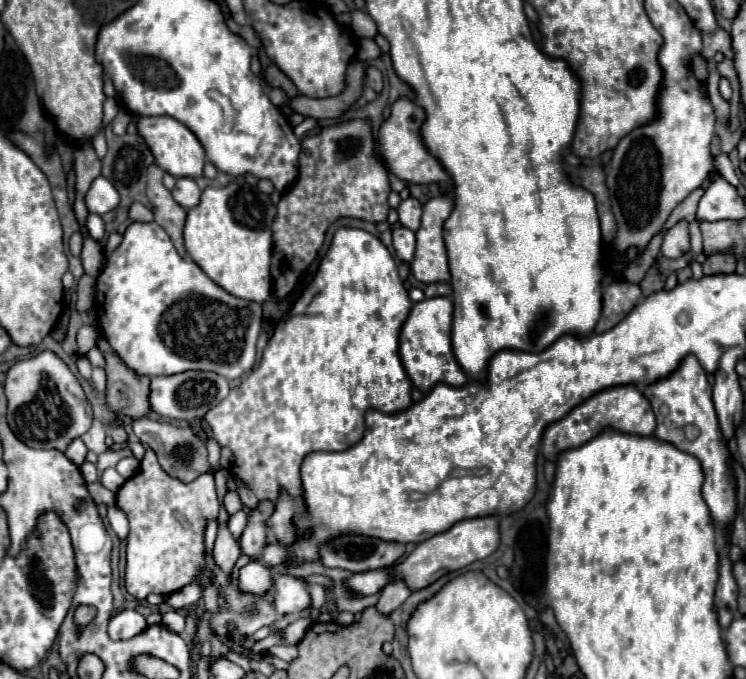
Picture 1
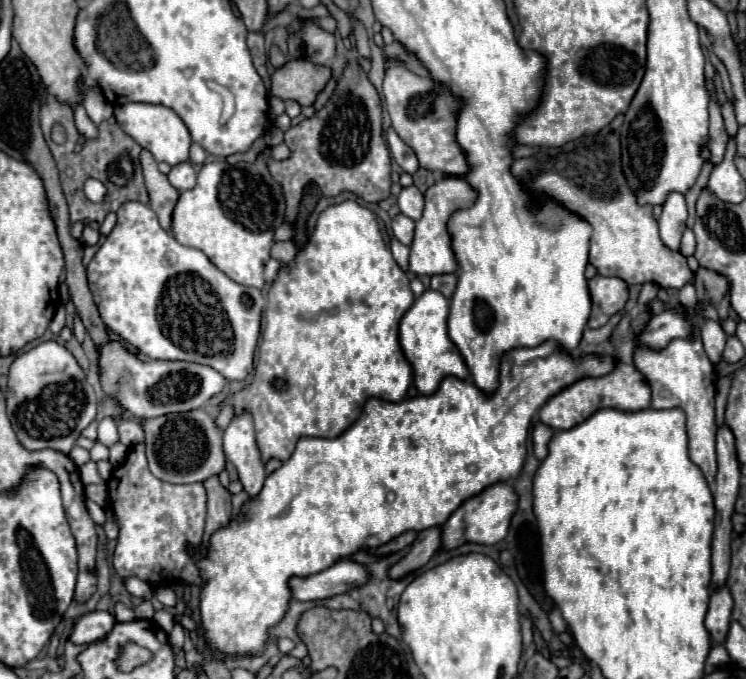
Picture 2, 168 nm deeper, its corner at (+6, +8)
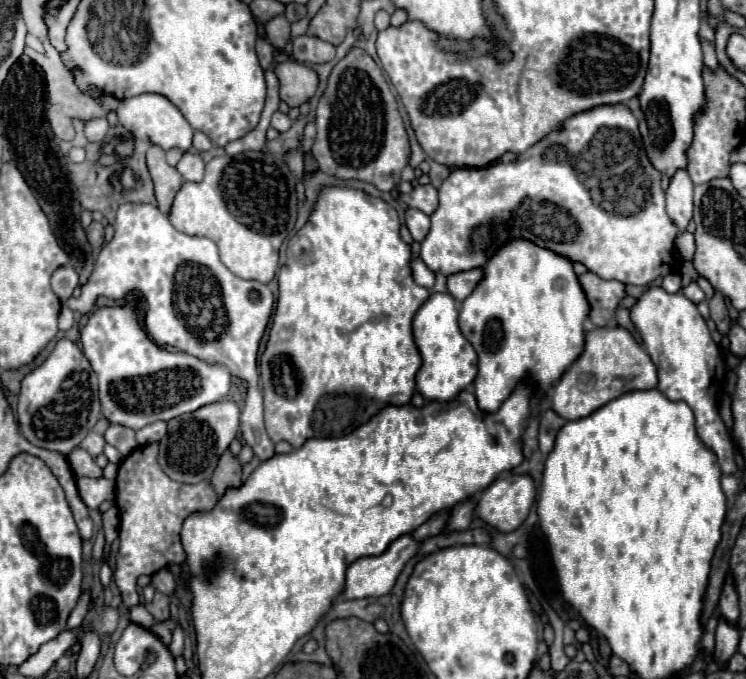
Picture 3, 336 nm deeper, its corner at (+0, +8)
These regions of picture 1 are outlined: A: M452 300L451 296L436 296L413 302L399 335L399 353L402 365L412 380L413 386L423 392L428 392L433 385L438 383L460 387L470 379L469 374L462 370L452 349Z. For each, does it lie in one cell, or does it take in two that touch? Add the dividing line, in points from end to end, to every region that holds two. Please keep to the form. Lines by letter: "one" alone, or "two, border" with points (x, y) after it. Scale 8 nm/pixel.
A: one

